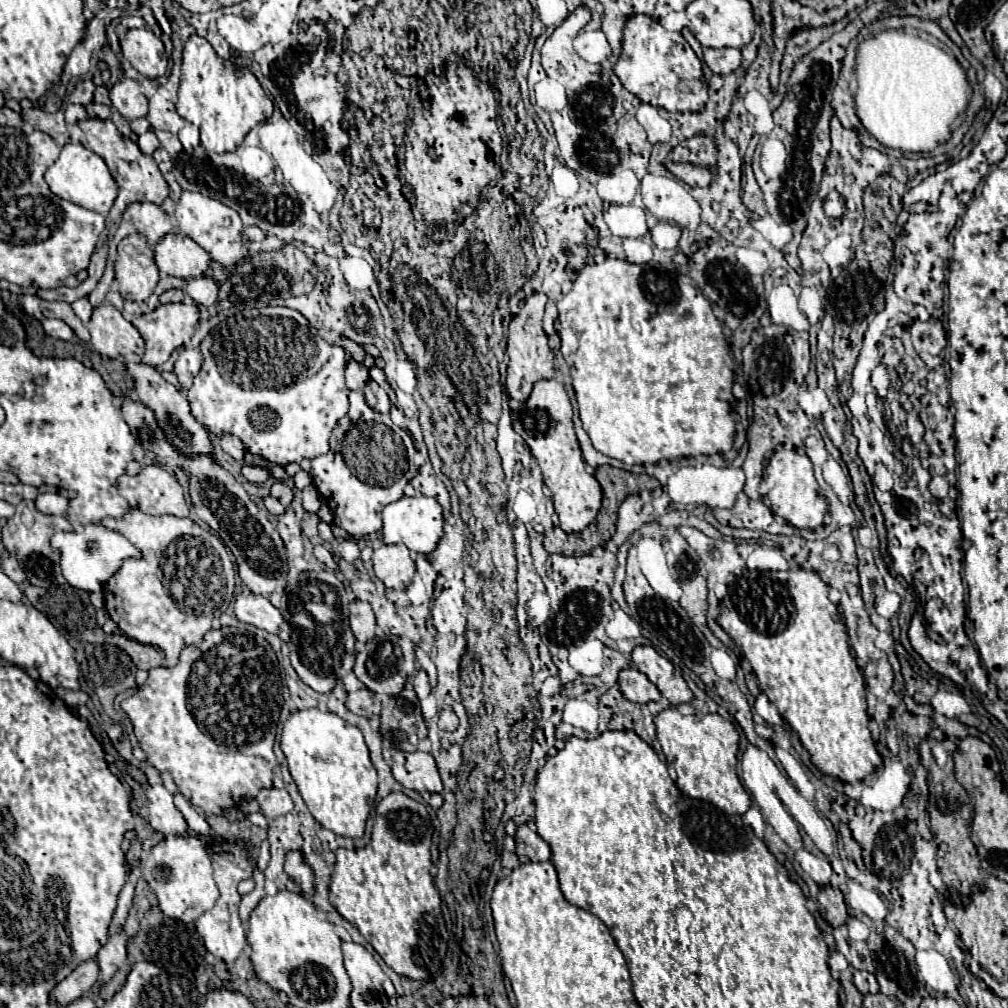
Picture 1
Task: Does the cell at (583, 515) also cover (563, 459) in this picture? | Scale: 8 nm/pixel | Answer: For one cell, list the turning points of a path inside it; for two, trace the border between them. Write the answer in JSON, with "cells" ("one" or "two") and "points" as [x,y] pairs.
{"cells":"one","points":[[578,519],[572,490]]}

